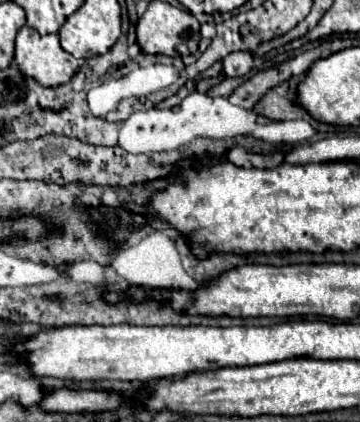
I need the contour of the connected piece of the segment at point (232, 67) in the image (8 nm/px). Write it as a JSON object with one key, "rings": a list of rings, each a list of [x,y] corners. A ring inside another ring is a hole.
{"rings":[[[235,51],[227,55],[223,61],[223,75],[225,77],[243,77],[253,67],[253,55],[249,51]]]}

